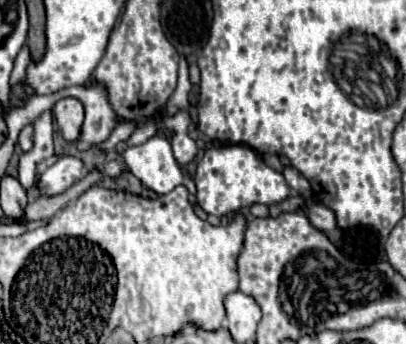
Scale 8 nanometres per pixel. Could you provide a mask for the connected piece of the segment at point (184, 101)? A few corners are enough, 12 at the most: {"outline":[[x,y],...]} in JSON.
{"outline":[[180,57],[178,87],[168,101],[168,113],[188,107],[188,63]]}

